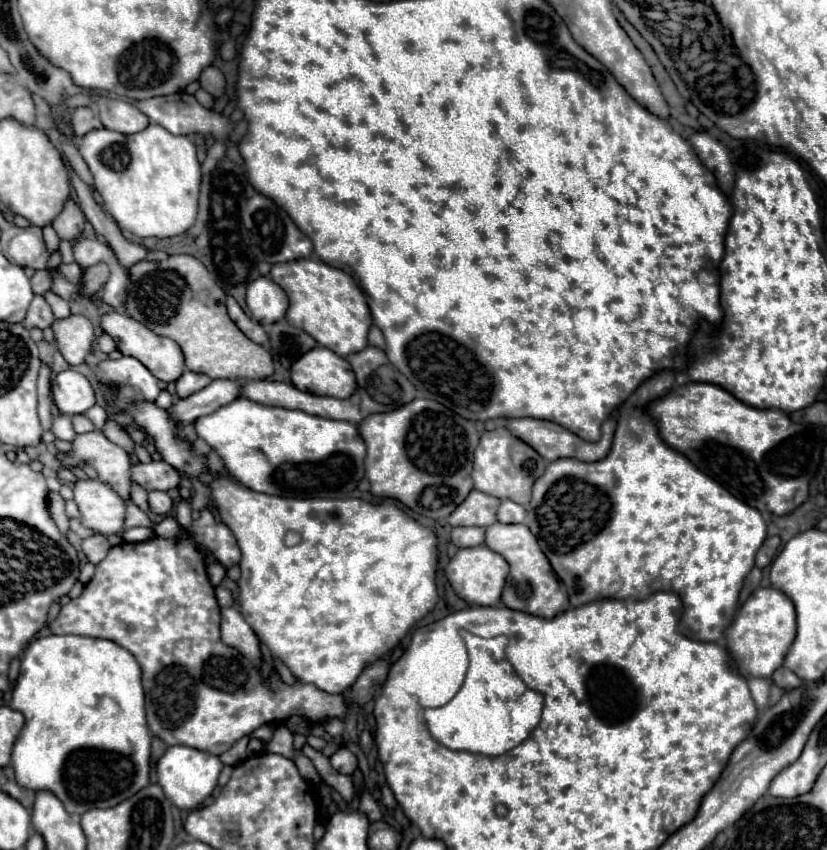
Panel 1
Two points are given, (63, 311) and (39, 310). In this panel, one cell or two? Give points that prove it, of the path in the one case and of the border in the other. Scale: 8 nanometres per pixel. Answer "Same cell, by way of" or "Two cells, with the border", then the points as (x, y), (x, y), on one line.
Two cells, with the border (44, 295), (45, 300), (49, 303), (49, 306), (51, 306), (51, 310), (53, 311), (53, 314), (55, 315), (56, 319)

